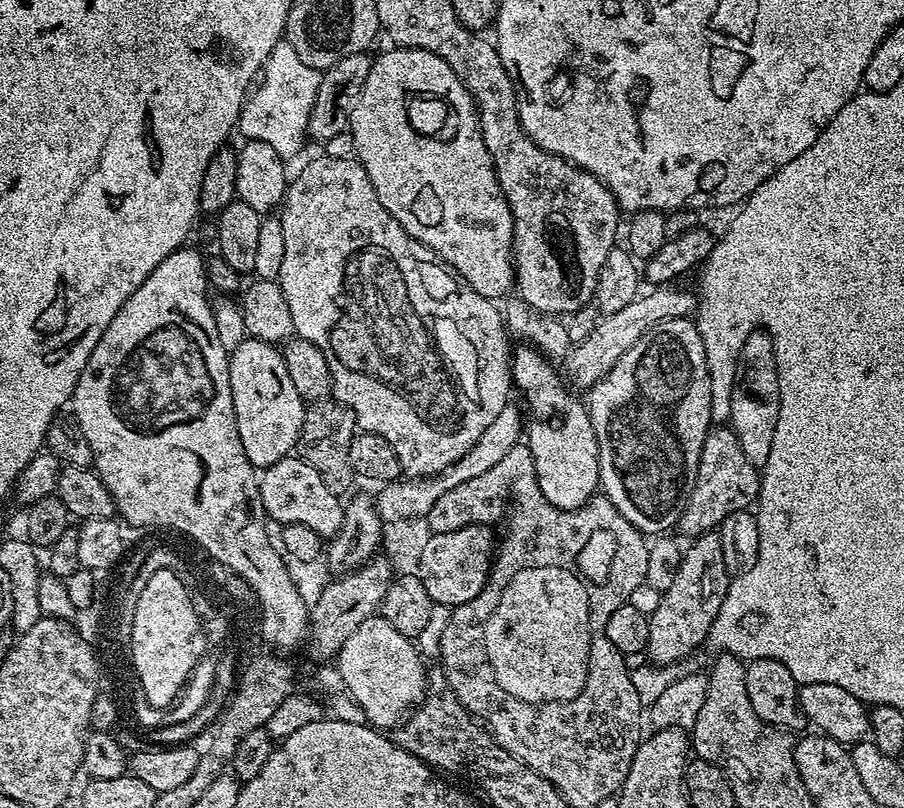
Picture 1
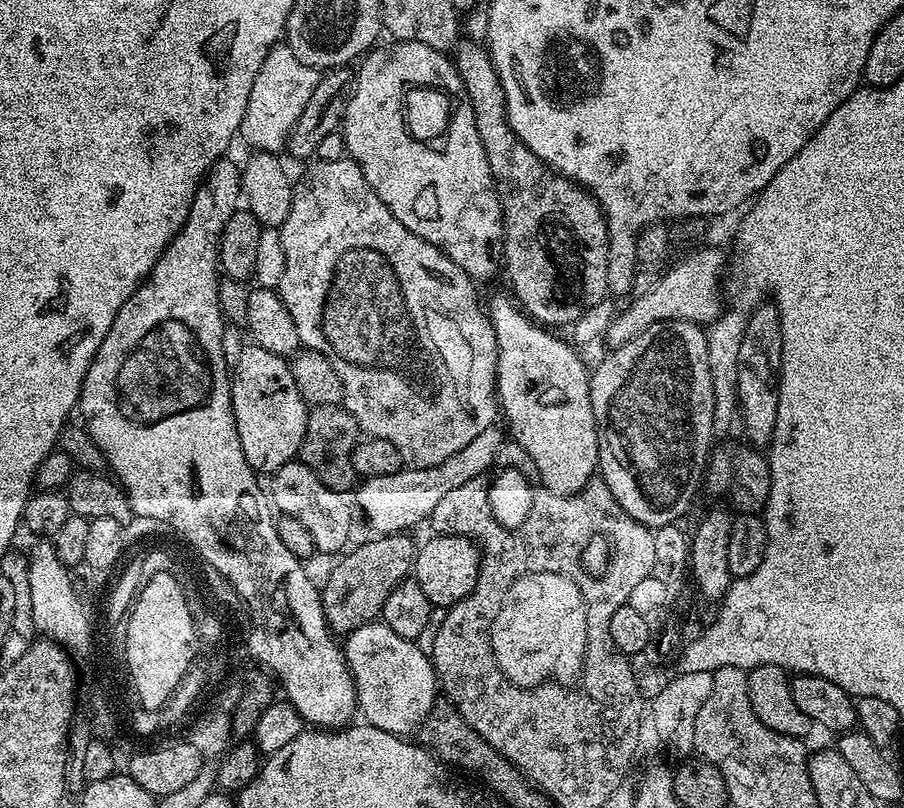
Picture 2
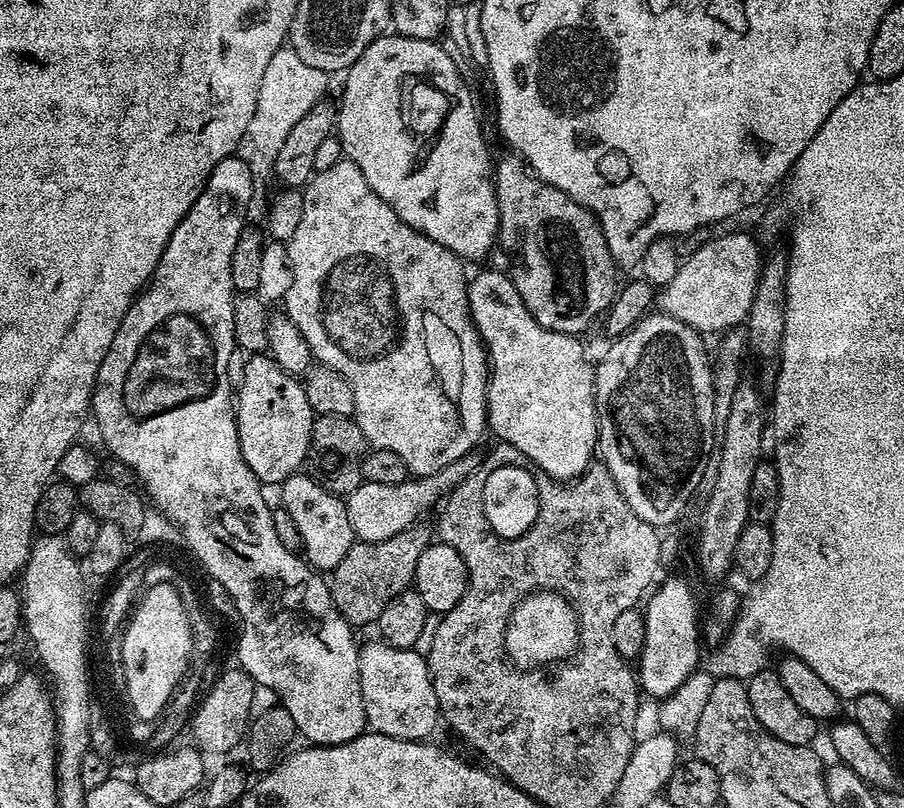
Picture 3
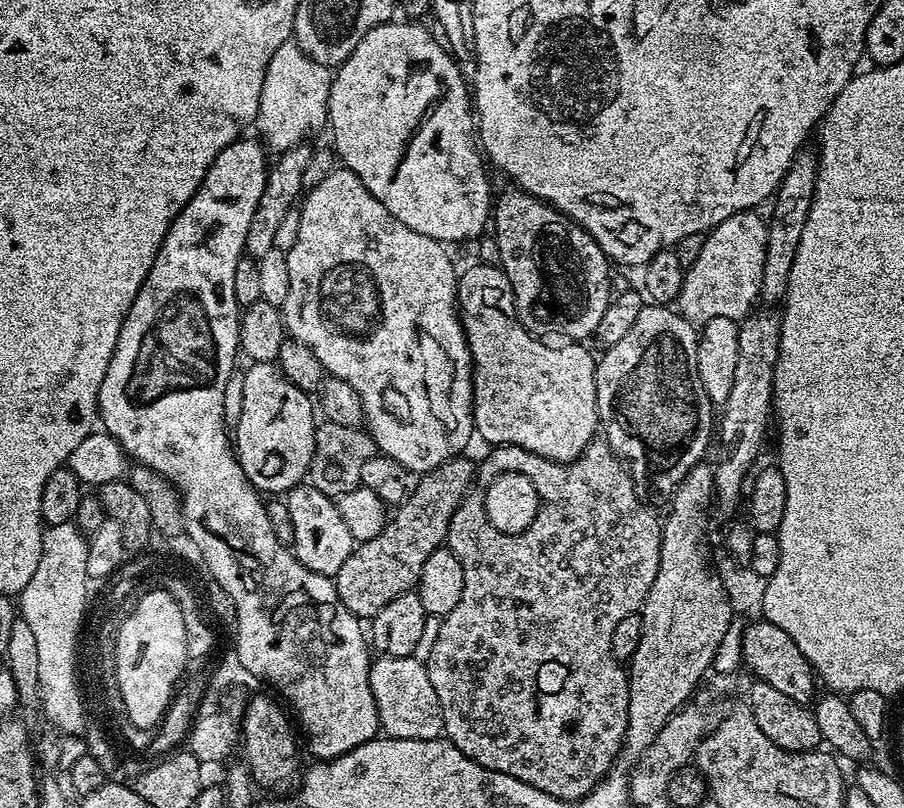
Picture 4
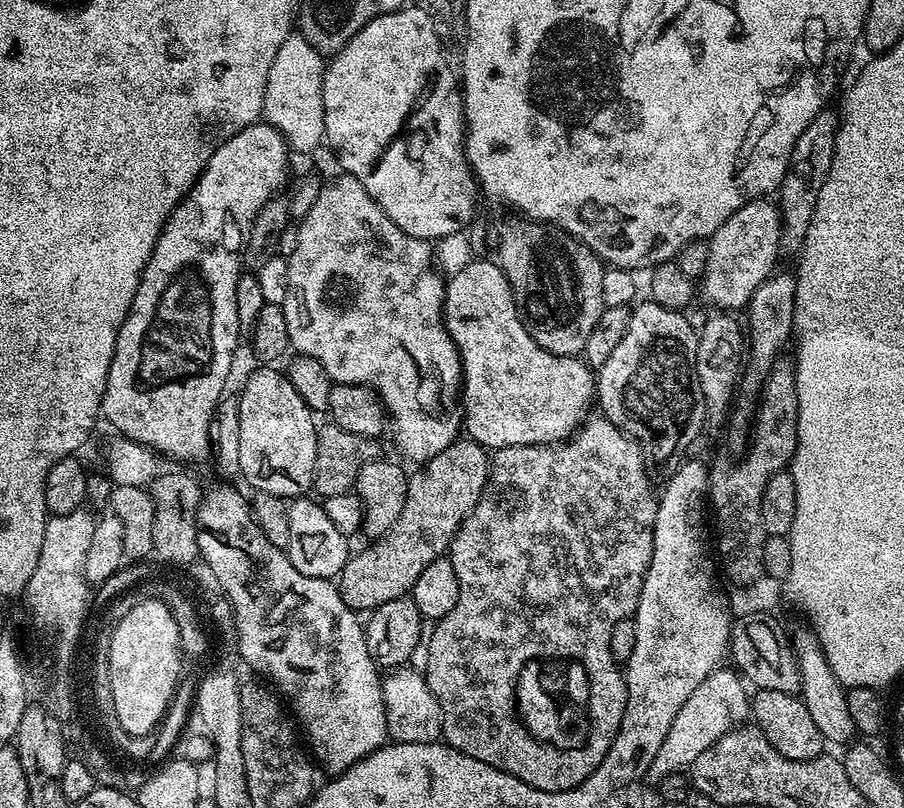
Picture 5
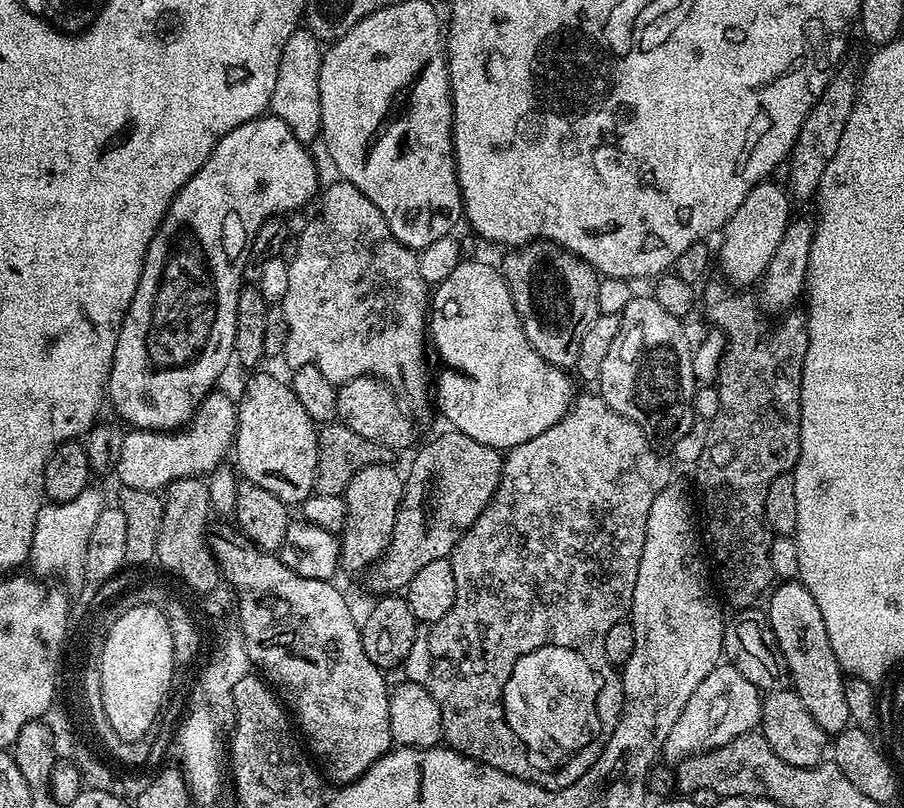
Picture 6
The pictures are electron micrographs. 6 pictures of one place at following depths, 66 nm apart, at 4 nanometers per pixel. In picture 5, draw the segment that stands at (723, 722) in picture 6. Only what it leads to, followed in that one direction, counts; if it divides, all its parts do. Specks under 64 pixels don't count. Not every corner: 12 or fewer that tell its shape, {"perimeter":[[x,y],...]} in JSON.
{"perimeter":[[717,667],[686,698],[647,779],[691,769],[743,725],[750,692]]}

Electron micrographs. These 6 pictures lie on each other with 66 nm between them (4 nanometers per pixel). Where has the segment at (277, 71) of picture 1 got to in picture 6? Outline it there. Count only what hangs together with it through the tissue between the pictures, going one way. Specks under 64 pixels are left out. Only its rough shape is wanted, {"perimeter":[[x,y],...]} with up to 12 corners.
{"perimeter":[[306,26],[282,46],[270,105],[304,145],[321,135],[322,42]]}

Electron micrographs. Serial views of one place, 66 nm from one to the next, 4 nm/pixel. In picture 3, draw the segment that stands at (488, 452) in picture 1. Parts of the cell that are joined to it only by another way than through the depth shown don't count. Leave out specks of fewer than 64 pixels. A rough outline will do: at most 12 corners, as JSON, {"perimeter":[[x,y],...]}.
{"perimeter":[[469,454],[401,484],[361,482],[346,497],[353,537],[394,538],[482,460]]}

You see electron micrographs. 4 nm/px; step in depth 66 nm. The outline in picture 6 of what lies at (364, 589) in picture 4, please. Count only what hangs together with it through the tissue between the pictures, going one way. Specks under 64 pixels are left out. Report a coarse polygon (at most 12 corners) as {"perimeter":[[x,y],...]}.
{"perimeter":[[447,430],[412,460],[392,541],[367,569],[407,589],[496,496],[501,449]]}

